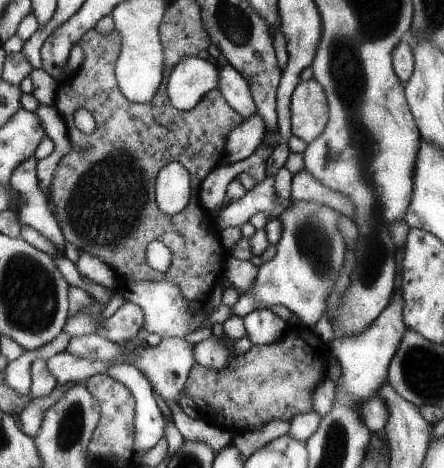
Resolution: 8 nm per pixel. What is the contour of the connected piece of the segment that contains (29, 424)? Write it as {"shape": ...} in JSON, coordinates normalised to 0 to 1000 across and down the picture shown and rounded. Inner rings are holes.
{"shape":[[[137,818],[137,823],[124,823],[101,848],[88,848],[72,857],[65,857],[47,878],[43,878],[43,921],[74,938],[88,921],[90,900],[101,878],[155,831],[164,827],[164,818]]]}

